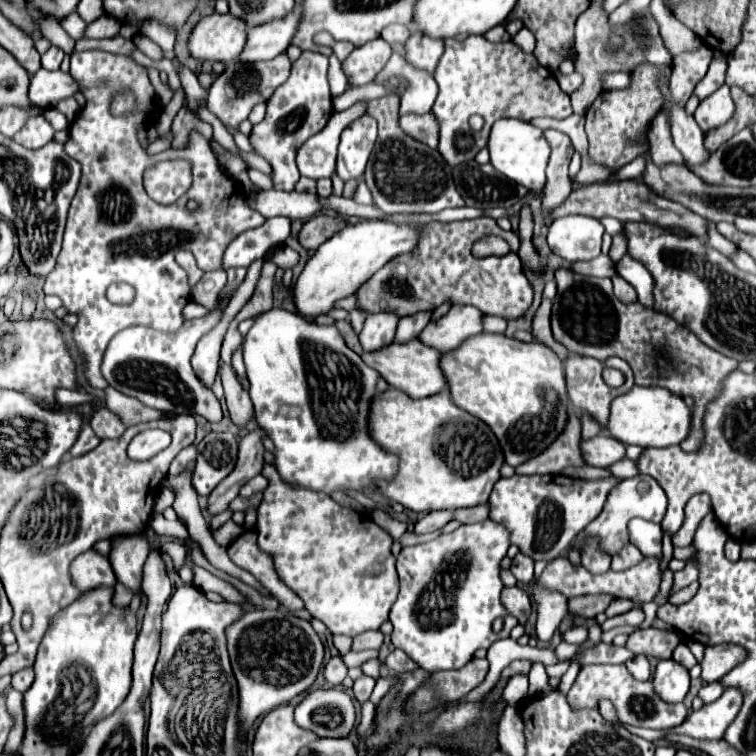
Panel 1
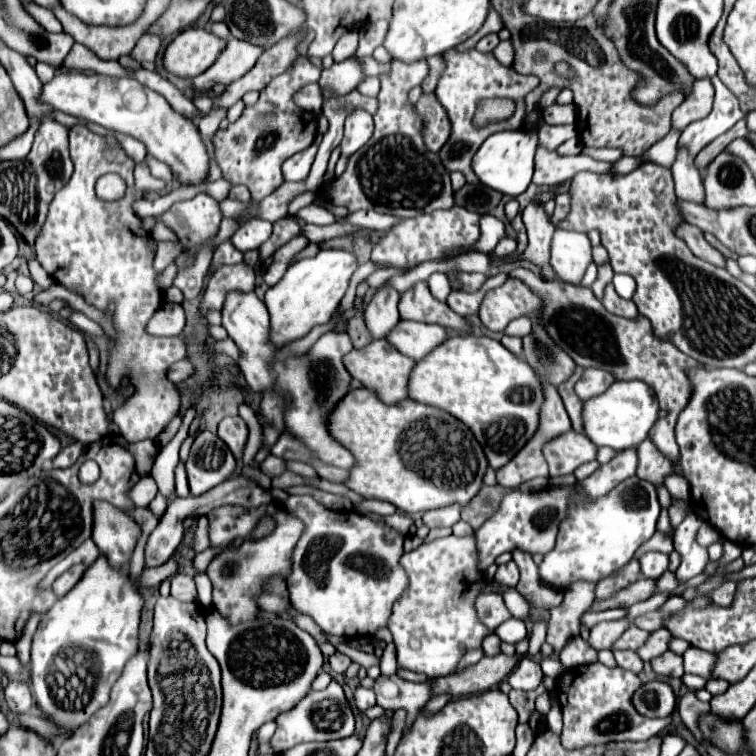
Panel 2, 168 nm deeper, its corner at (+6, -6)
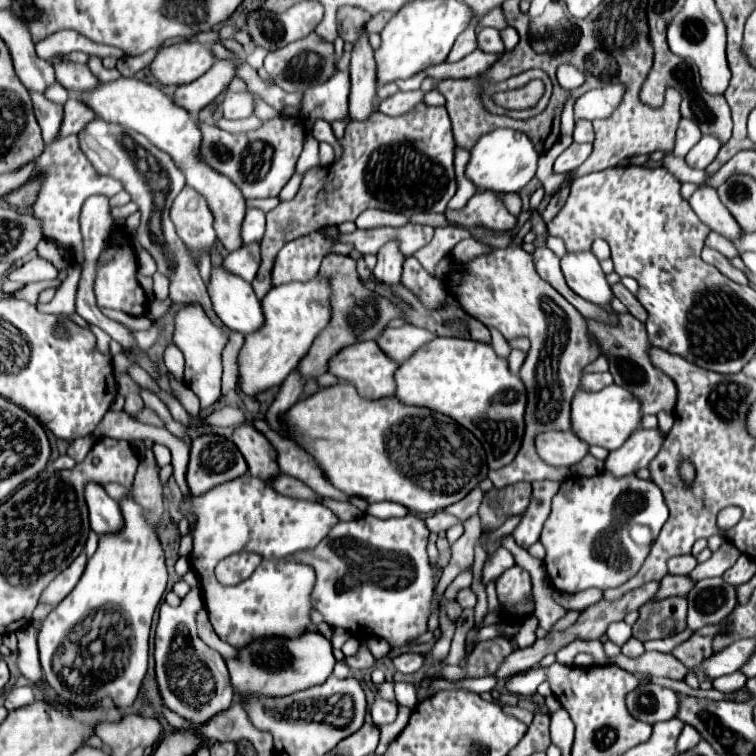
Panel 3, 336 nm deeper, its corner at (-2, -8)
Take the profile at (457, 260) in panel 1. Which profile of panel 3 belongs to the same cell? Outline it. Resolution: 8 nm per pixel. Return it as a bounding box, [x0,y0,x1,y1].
[444,192,516,228]

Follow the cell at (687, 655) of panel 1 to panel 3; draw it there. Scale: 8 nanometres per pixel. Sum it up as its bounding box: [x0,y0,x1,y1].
[608,652,690,680]

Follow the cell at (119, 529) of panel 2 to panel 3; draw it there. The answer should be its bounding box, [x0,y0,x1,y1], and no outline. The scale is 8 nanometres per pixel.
[86,484,124,534]

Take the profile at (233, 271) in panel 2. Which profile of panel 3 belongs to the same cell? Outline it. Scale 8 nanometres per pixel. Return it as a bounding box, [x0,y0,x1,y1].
[222,244,260,282]

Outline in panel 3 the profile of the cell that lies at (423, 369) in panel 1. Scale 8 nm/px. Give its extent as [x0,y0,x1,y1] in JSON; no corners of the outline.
[328,340,398,398]

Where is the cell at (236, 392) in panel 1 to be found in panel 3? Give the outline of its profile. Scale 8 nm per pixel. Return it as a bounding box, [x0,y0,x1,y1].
[230,424,278,480]

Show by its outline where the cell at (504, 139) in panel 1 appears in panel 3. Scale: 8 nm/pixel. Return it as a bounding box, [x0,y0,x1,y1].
[466,128,538,192]

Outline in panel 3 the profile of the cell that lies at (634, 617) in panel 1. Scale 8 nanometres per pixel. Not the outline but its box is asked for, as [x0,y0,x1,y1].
[688,578,736,630]

